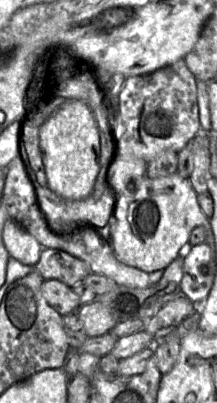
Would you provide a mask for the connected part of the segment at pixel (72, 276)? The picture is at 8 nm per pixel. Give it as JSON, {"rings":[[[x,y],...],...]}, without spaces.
{"rings":[[[45,248],[34,269],[44,280],[55,279],[73,287],[83,281],[91,269],[85,261],[59,249]]]}

